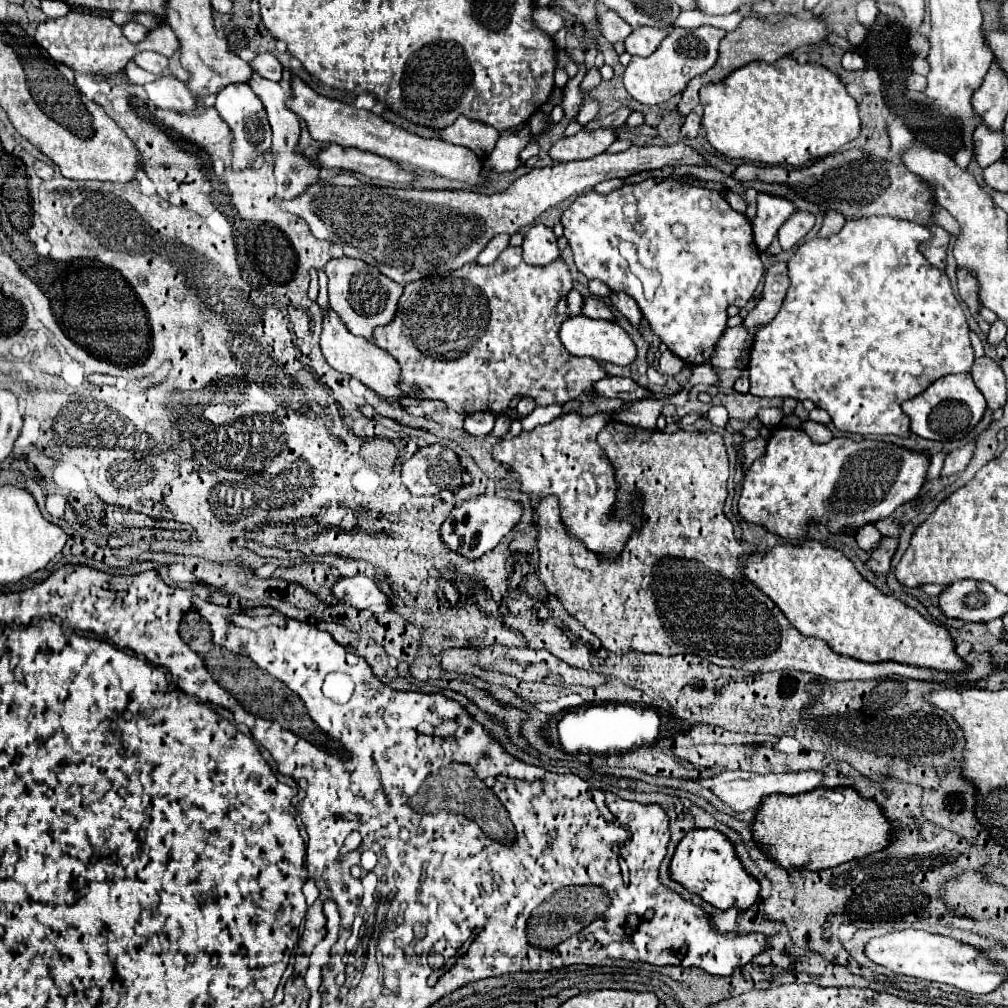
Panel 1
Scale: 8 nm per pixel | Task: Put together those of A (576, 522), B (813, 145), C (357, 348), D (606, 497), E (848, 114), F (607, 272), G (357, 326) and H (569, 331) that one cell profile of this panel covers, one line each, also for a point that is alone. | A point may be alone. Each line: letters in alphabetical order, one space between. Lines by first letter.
A D
B E
C
F
G
H

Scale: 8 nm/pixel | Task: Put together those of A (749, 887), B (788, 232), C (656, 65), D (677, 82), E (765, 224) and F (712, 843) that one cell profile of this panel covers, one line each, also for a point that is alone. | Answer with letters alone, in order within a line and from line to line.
A F
B
C D
E

